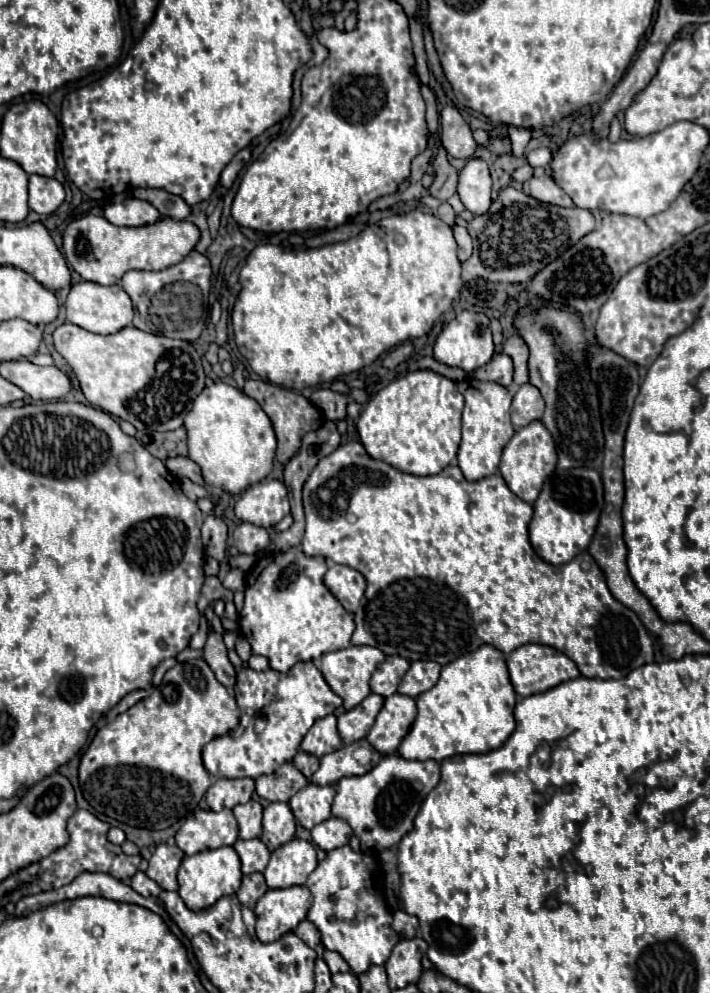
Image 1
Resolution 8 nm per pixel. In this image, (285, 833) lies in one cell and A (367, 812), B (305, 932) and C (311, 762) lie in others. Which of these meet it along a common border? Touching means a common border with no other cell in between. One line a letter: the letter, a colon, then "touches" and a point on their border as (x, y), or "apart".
A: apart
B: apart
C: apart

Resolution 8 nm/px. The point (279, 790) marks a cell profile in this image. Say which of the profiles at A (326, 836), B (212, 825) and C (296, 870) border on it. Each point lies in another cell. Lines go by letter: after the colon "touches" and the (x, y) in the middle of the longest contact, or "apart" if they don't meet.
A: apart
B: apart
C: apart

